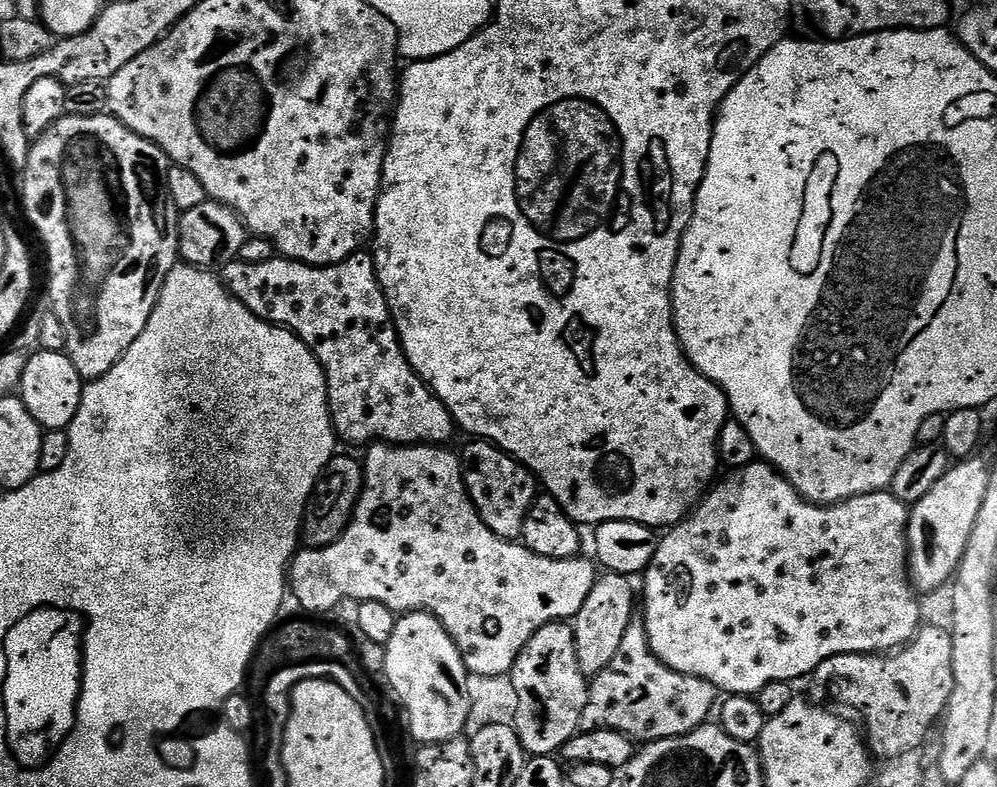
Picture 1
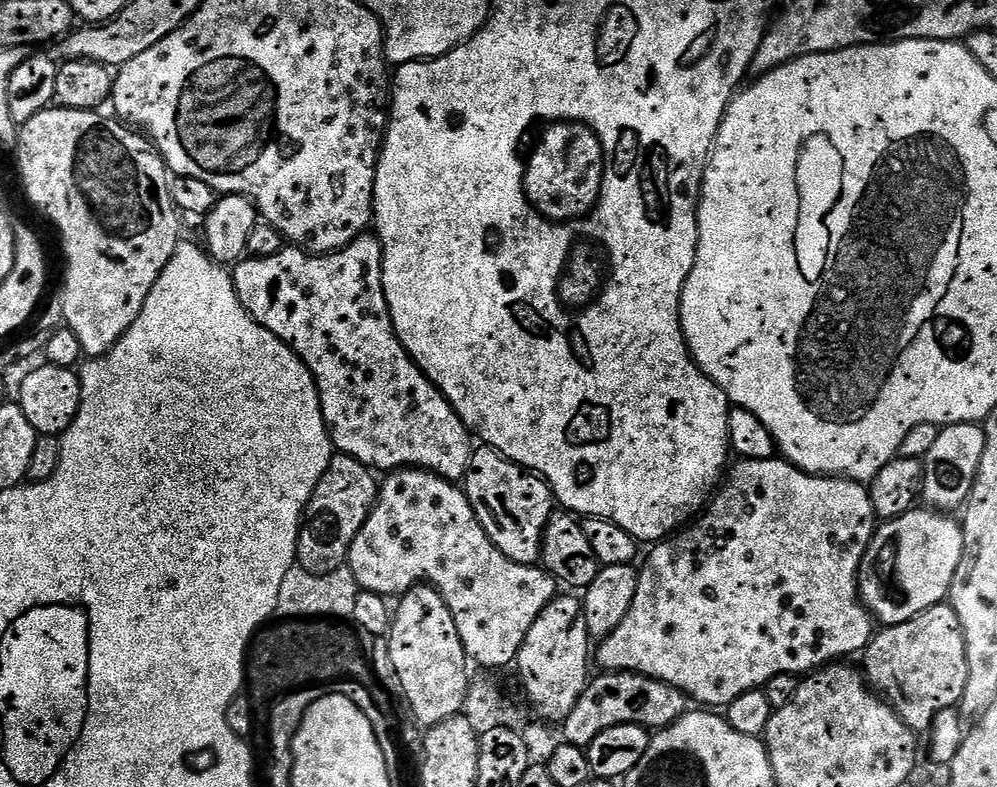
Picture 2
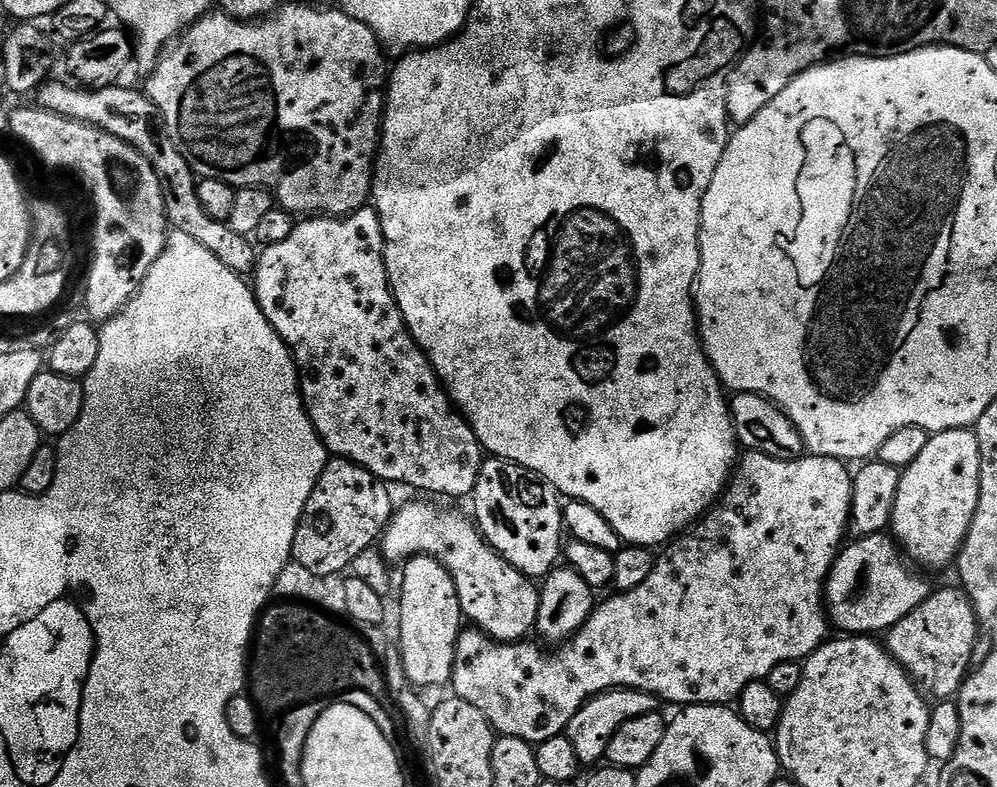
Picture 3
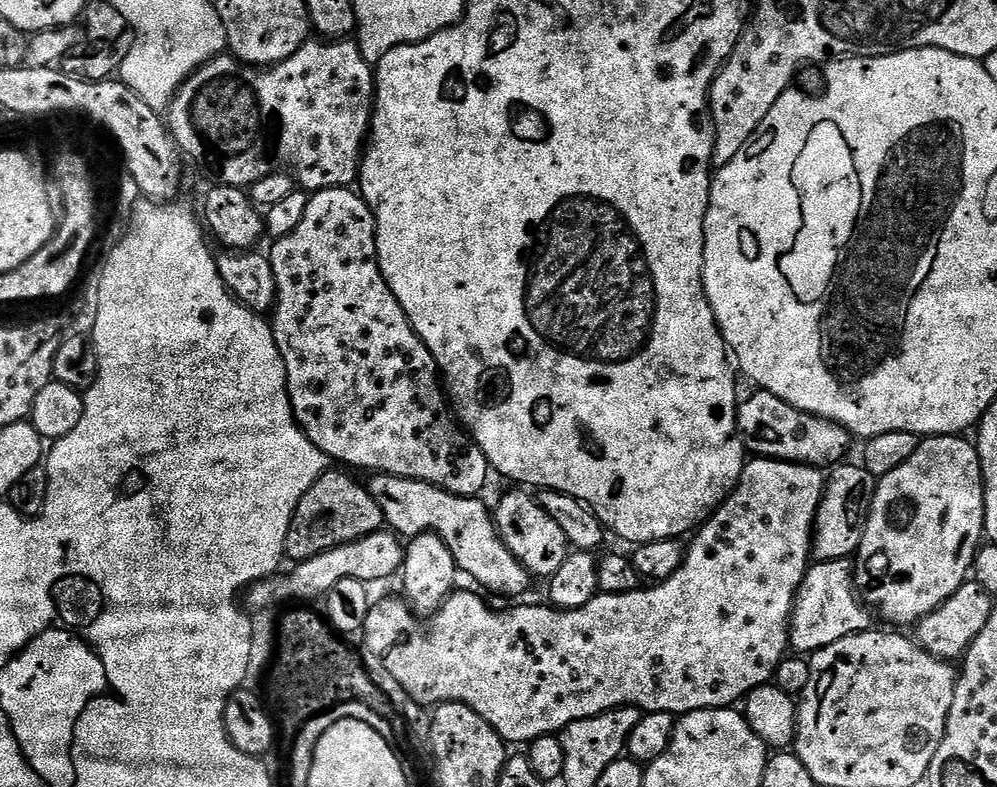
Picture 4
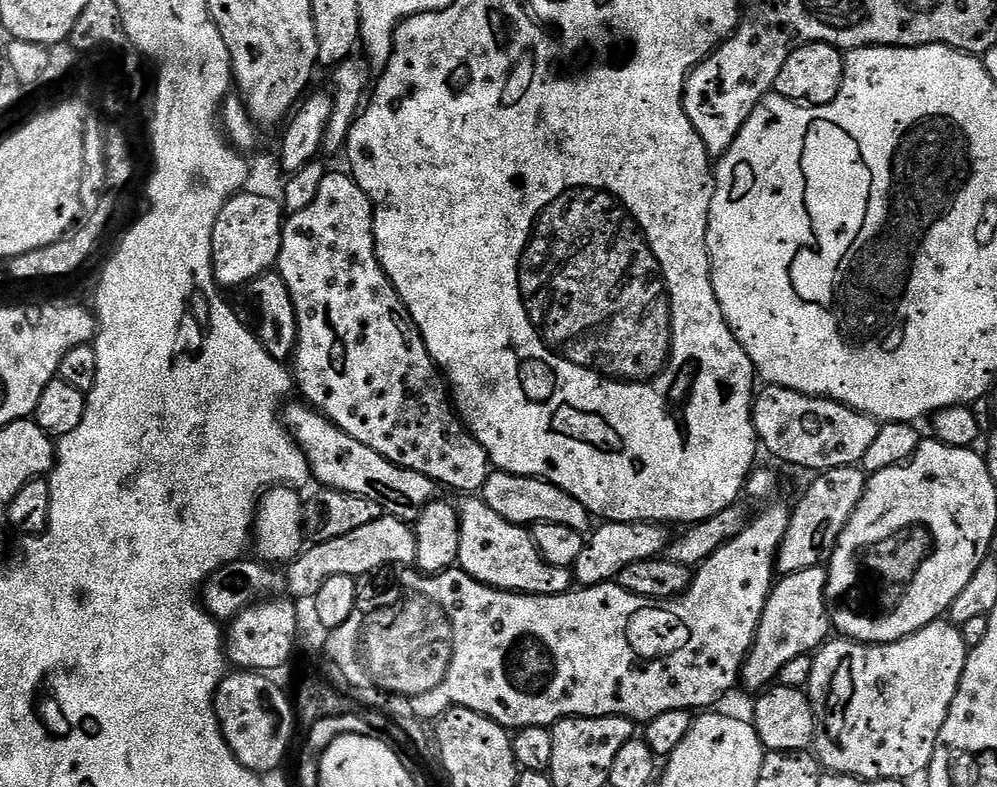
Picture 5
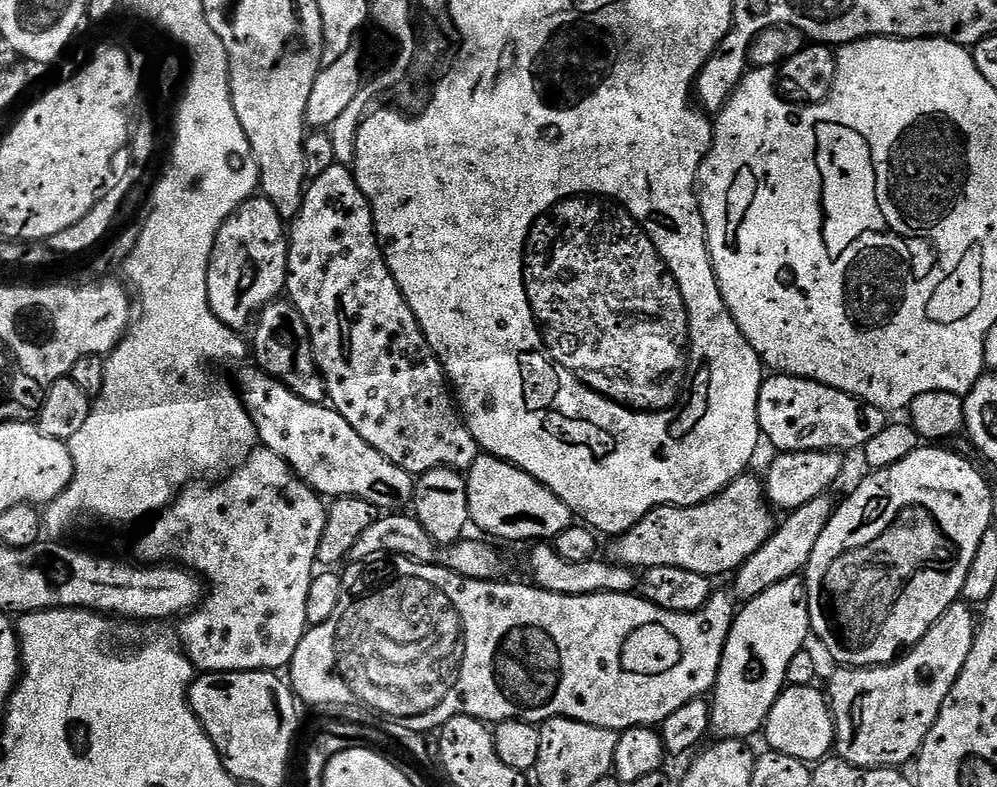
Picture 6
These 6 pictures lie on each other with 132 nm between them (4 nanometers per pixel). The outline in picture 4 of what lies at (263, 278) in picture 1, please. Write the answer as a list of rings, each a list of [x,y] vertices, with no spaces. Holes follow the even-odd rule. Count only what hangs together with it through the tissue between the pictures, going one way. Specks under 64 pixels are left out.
[[[351,187],[322,188],[319,192],[311,193],[306,215],[303,216],[302,222],[298,222],[294,234],[286,234],[286,238],[275,241],[271,246],[273,248],[270,249],[270,255],[276,279],[276,303],[270,323],[274,338],[278,342],[278,350],[282,354],[282,362],[286,366],[292,409],[306,438],[310,438],[310,442],[314,442],[314,446],[318,446],[318,450],[322,450],[329,461],[341,460],[344,463],[341,465],[349,469],[369,468],[369,473],[372,474],[421,480],[447,492],[453,492],[455,496],[479,497],[480,491],[488,484],[488,459],[486,454],[482,454],[475,440],[458,423],[450,407],[440,369],[436,367],[436,360],[420,340],[420,335],[412,329],[412,323],[406,318],[398,298],[394,298],[390,286],[384,280],[380,264],[376,261],[376,219],[373,218],[372,210],[364,201],[364,197]]]

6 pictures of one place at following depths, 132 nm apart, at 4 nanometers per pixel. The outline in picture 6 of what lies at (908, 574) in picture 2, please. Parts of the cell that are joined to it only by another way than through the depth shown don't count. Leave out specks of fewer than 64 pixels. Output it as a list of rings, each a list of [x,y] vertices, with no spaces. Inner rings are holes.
[[[791,576],[778,582],[778,586],[770,586],[770,590],[762,590],[762,594],[747,601],[737,611],[736,621],[726,638],[716,686],[710,696],[710,728],[713,733],[717,732],[720,740],[747,741],[748,736],[755,732],[757,735],[763,729],[774,702],[786,687],[790,658],[805,651],[807,644],[804,643],[810,640],[811,626],[808,617],[808,590],[800,576]]]

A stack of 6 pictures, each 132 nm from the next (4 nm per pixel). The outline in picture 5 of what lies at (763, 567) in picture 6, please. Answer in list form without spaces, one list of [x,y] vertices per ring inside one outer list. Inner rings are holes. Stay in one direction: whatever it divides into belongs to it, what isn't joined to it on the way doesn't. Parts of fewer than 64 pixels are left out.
[[[859,467],[831,468],[819,473],[804,492],[804,497],[791,509],[786,534],[776,555],[777,573],[789,576],[798,570],[821,567],[835,548],[858,502],[862,502],[866,476]]]

